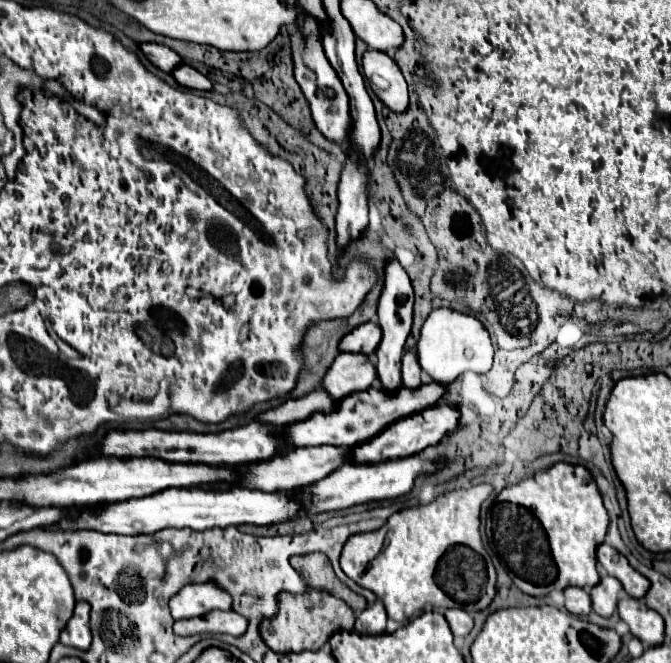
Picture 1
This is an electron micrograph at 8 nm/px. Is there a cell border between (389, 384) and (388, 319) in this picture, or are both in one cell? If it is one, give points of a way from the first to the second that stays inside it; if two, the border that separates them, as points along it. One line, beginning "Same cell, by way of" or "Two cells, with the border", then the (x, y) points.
Same cell, by way of (387, 382), (389, 370)

